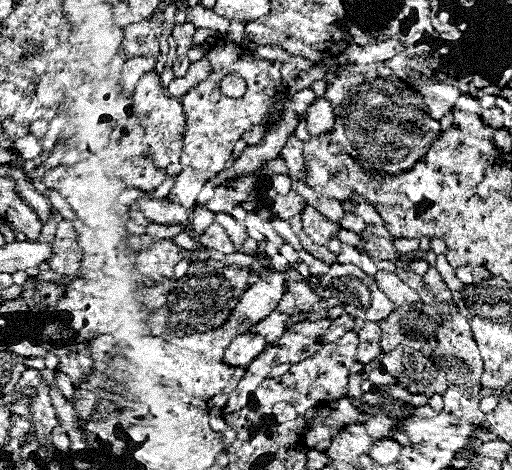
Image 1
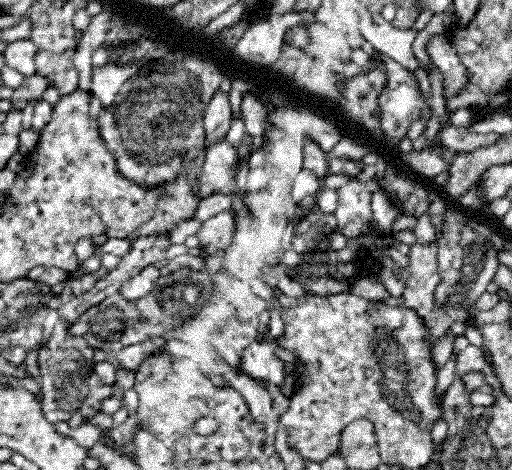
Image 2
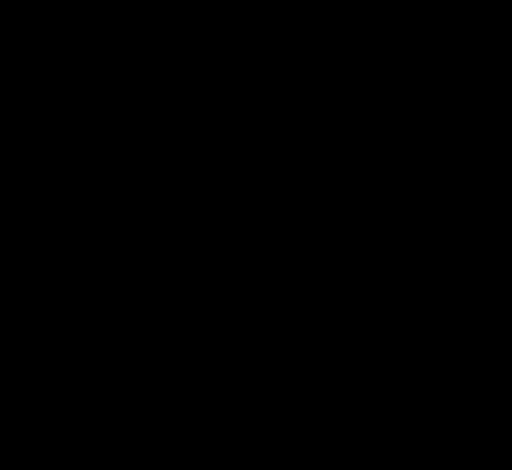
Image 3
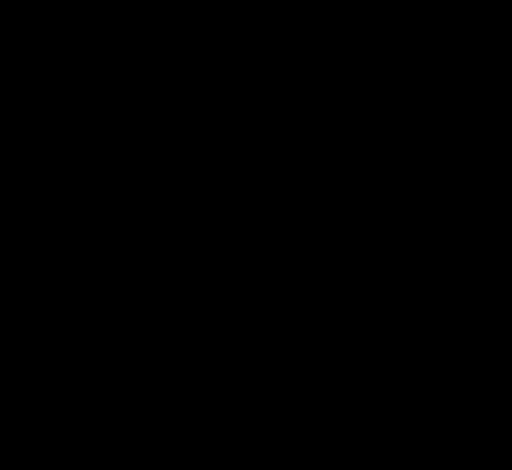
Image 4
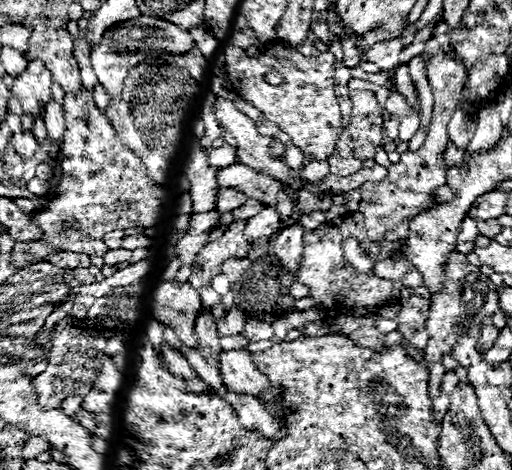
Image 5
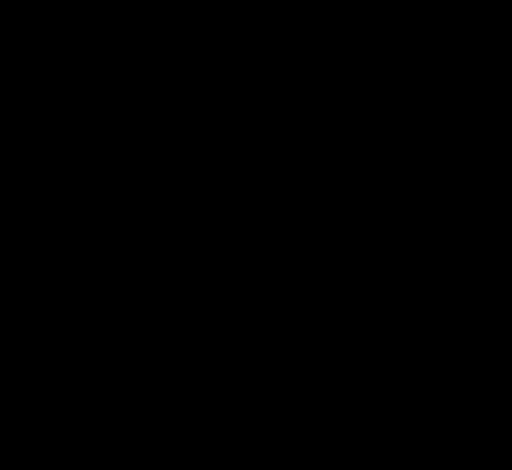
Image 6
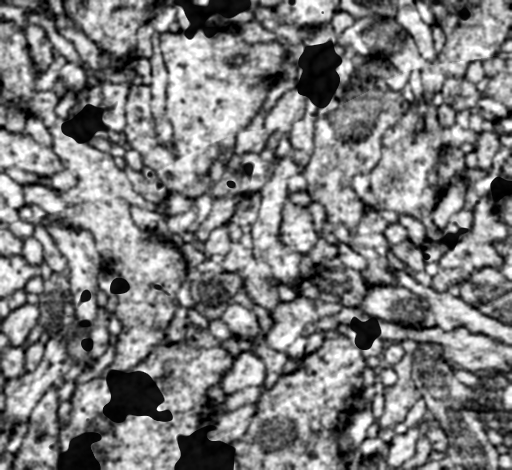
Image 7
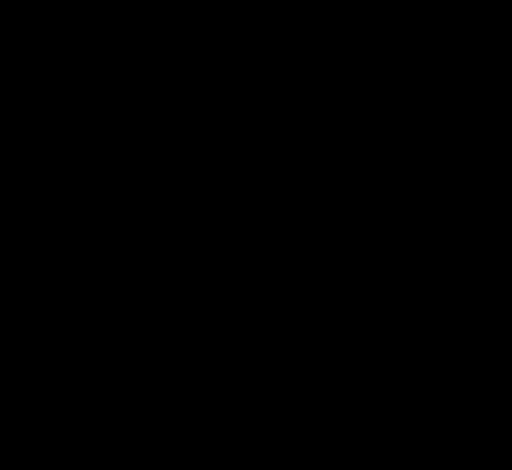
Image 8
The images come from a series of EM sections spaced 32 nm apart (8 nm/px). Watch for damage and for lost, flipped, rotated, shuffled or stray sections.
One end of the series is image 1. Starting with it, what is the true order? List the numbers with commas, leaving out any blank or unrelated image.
1, 2, 5, 7

